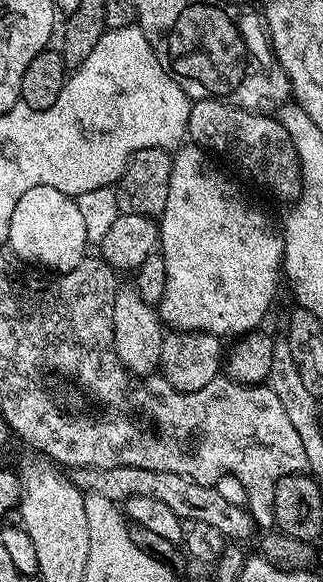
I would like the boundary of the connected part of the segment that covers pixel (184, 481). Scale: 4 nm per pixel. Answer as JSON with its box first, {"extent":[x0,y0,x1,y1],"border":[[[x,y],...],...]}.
{"extent":[72,466,256,540],"border":[[[127,466],[103,470],[84,468],[73,471],[72,481],[79,490],[85,493],[99,493],[117,504],[124,504],[127,499],[136,496],[148,496],[152,500],[160,500],[160,504],[172,508],[172,512],[176,512],[178,518],[200,520],[200,524],[212,524],[212,528],[218,529],[228,540],[246,538],[256,530],[254,517],[249,514],[246,506],[237,506],[224,500],[224,496],[220,496],[217,485],[205,486],[176,472],[152,472],[148,468]]]}

